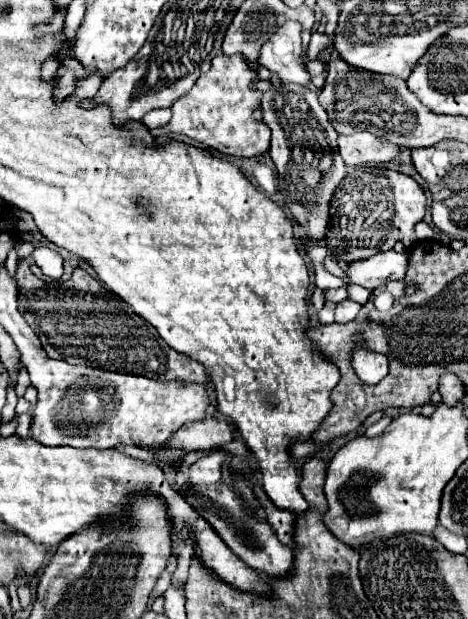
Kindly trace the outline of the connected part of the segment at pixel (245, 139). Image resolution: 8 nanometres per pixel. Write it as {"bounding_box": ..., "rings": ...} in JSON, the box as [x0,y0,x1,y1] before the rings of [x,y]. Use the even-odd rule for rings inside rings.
{"bounding_box":[151,55,269,157],"rings":[[[217,55],[211,61],[211,69],[195,81],[193,89],[171,105],[173,117],[165,127],[151,129],[151,137],[157,141],[163,135],[185,135],[201,147],[215,149],[231,157],[255,157],[269,151],[269,127],[257,123],[251,113],[261,103],[261,91],[251,89],[255,71],[247,67],[241,55]]]}

